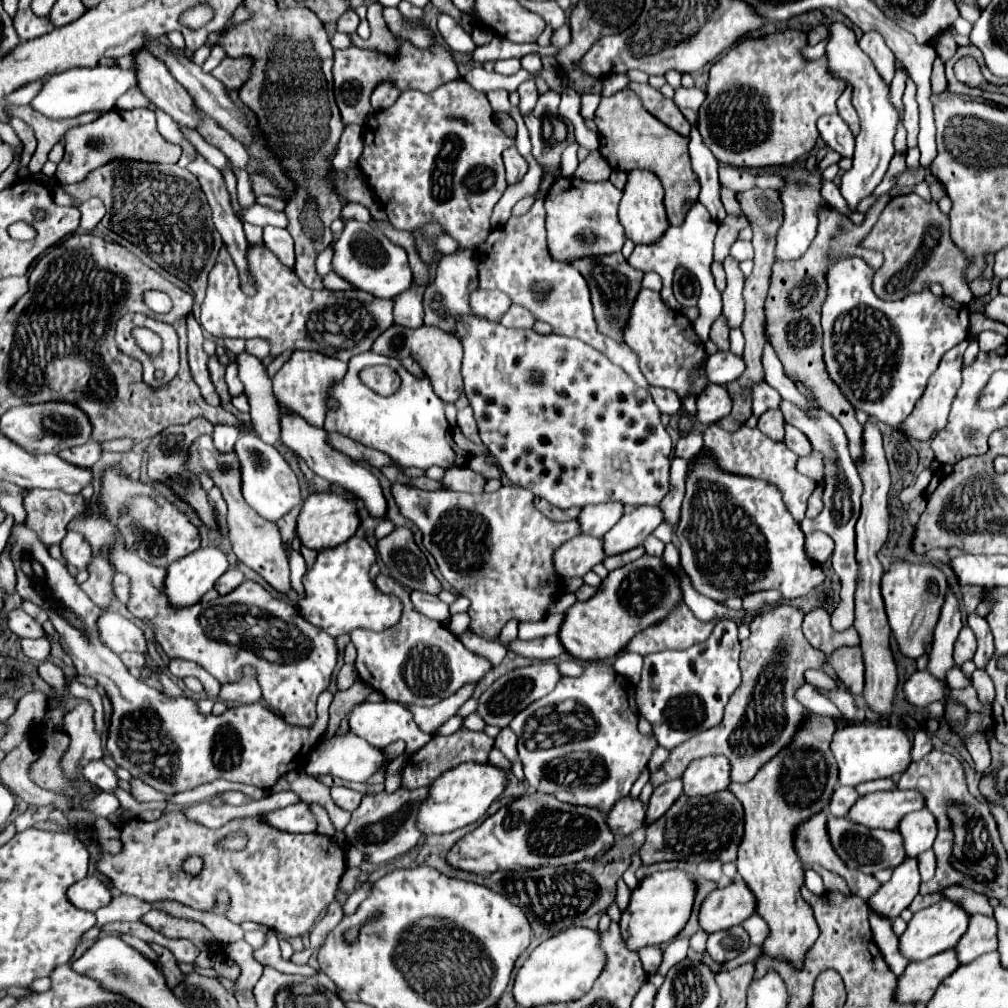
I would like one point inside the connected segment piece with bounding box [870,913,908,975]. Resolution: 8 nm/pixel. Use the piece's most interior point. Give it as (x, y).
(883, 935)

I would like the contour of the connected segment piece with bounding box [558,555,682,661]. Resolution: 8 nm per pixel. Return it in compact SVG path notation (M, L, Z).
M644 555L634 563L610 571L594 597L574 603L564 613L564 621L558 631L560 643L566 653L582 661L616 657L622 647L636 635L636 631L662 621L674 609L680 597L682 591L678 577L668 567L664 567L660 557Z

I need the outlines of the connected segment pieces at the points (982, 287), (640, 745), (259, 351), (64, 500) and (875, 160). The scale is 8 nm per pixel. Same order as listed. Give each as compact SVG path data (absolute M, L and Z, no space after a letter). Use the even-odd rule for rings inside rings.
M977 279L969 284L969 288L974 296L985 295L990 292L992 280Z
M608 661L584 663L580 677L564 677L564 681L546 697L528 705L510 721L510 729L518 737L518 753L524 765L524 775L532 791L542 791L560 801L592 807L606 815L616 801L630 793L630 787L648 765L658 747L652 735L638 731L638 707L634 701L634 687L620 677Z
M254 337L254 339L246 341L246 349L248 349L248 353L264 359L270 353L270 341L262 339L262 337Z
M32 489L24 495L26 525L44 545L60 543L70 519L84 509L82 495L68 495L60 489Z
M830 23L828 27L830 39L826 45L826 59L828 59L828 73L832 77L838 77L846 85L852 87L852 105L858 111L860 117L860 133L856 135L856 151L854 151L854 165L850 171L842 175L842 197L848 203L848 209L854 213L858 203L868 197L874 187L882 181L882 177L888 171L888 163L894 155L894 133L898 123L898 111L888 101L888 85L882 81L882 77L876 73L872 61L862 53L858 47L854 31L844 23Z

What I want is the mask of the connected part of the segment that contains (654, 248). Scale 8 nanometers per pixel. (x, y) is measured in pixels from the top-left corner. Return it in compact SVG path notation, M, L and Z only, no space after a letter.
M694 201L690 211L686 213L686 219L682 225L678 227L668 227L666 233L660 237L660 241L656 243L650 243L650 245L636 245L634 253L628 257L628 263L644 273L648 271L654 271L662 277L662 301L670 307L670 309L678 310L680 305L676 299L674 299L674 293L672 293L672 275L674 275L674 269L678 265L690 269L700 285L702 285L702 291L704 295L700 295L697 307L700 312L699 318L696 320L696 324L693 324L693 328L700 337L700 340L705 343L709 339L710 327L712 323L720 317L720 291L716 289L714 285L714 277L710 273L710 265L712 265L712 245L714 245L714 237L716 237L716 231L718 231L718 225L716 221L710 217L708 209L700 203L700 201Z

